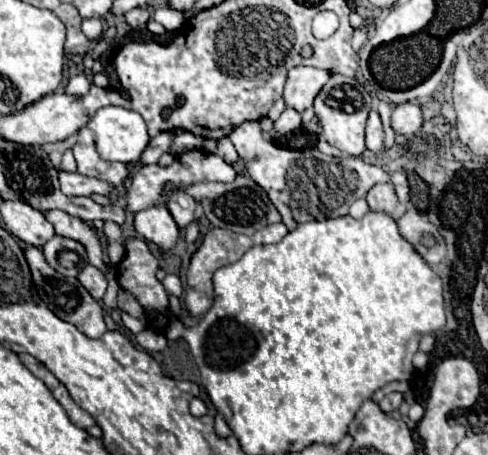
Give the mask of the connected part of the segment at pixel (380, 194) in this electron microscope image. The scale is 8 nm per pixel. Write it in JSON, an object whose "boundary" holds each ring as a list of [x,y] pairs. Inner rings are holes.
{"boundary":[[[375,184],[369,192],[367,192],[367,204],[371,210],[383,210],[387,214],[393,214],[397,208],[397,194],[393,184]]]}

